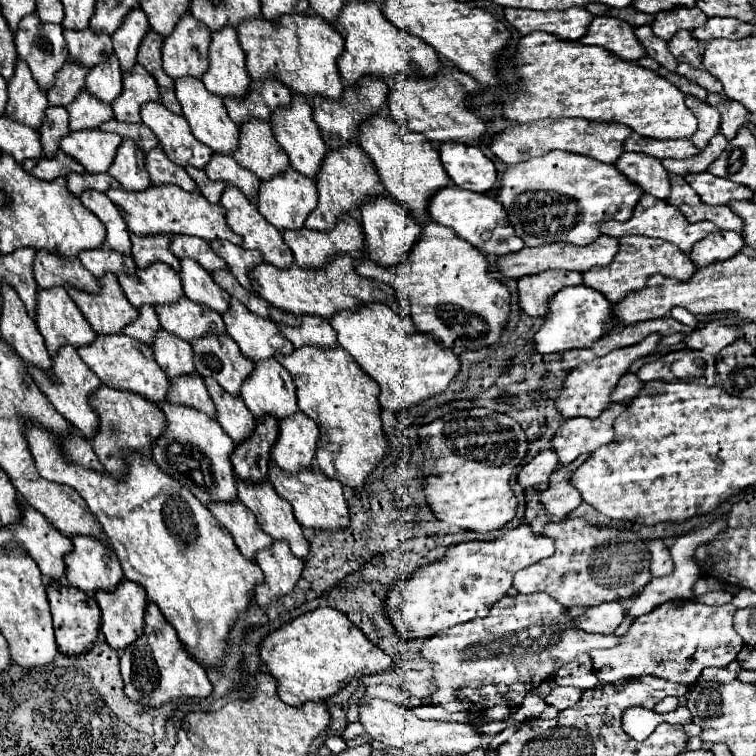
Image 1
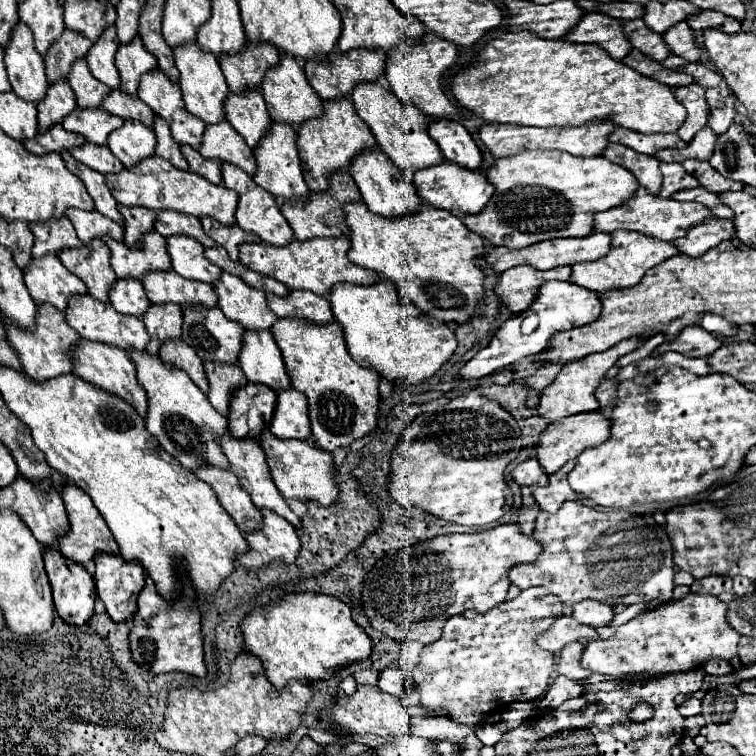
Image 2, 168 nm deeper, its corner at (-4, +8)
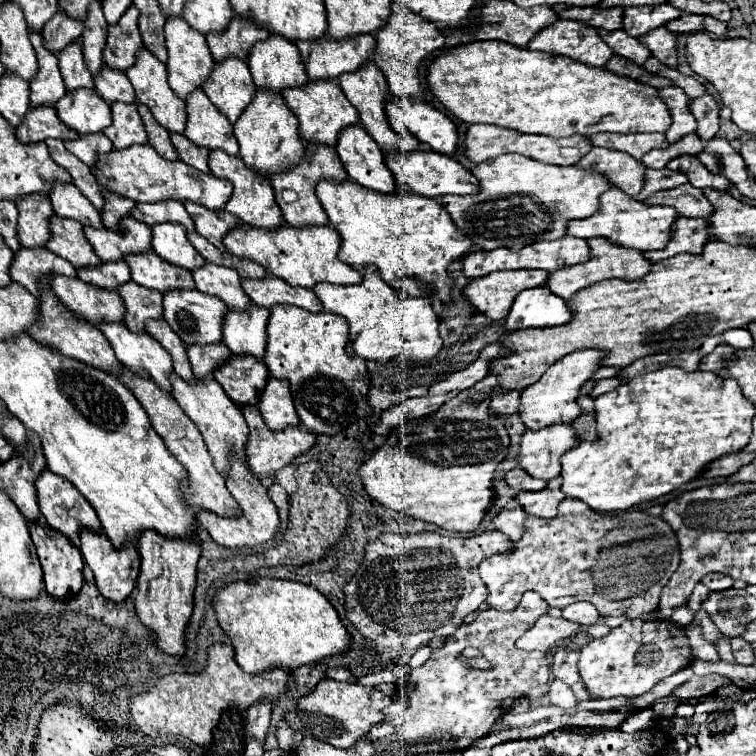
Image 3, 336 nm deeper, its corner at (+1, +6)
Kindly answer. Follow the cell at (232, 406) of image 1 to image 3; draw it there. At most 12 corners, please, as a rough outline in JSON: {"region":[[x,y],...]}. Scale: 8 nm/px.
{"region":[[224,343],[188,347],[194,377],[204,381],[230,361]]}

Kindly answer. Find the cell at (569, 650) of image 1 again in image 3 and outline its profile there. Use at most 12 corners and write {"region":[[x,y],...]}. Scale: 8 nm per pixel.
{"region":[[542,615],[518,641],[524,651],[550,651],[578,623]]}

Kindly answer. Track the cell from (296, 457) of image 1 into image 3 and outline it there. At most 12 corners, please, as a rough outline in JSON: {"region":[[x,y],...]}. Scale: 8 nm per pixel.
{"region":[[270,377],[258,411],[272,431],[298,427],[290,383]]}

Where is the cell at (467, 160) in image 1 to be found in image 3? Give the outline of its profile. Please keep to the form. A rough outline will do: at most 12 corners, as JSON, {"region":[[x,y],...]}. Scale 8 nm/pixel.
{"region":[[392,99],[390,125],[454,155],[456,125],[430,103]]}

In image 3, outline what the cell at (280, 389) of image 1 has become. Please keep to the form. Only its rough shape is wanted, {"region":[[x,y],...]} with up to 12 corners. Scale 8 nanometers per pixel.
{"region":[[254,311],[226,319],[224,345],[232,355],[266,355],[270,311]]}

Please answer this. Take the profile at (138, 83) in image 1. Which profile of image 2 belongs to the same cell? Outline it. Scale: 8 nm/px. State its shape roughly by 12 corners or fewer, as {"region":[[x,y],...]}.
{"region":[[141,37],[119,45],[115,67],[119,89],[137,95],[139,77],[157,67]]}

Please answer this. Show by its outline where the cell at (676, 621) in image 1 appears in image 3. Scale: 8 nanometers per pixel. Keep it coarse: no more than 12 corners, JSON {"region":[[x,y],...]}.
{"region":[[626,619],[580,651],[592,697],[638,697],[688,667],[692,623]]}

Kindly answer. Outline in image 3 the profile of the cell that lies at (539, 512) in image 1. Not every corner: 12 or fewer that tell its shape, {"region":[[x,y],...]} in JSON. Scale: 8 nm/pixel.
{"region":[[512,499],[494,519],[494,527],[518,541],[526,511]]}

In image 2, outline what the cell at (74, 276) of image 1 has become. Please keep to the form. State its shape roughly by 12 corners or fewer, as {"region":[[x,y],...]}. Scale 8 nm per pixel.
{"region":[[67,217],[31,225],[33,257],[83,245]]}

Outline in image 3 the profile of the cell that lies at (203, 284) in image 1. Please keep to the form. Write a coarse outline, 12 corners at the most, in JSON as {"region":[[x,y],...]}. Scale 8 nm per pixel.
{"region":[[178,223],[152,227],[152,249],[188,271],[206,263]]}

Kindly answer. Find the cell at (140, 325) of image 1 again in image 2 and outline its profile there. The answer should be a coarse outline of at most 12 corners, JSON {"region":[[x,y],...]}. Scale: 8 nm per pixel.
{"region":[[135,277],[117,279],[109,301],[119,313],[141,317],[149,307]]}

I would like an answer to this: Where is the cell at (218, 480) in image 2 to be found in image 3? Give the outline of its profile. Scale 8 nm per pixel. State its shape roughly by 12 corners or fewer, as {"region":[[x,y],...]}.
{"region":[[130,371],[120,381],[186,467],[186,497],[220,517],[240,505],[180,405]]}

